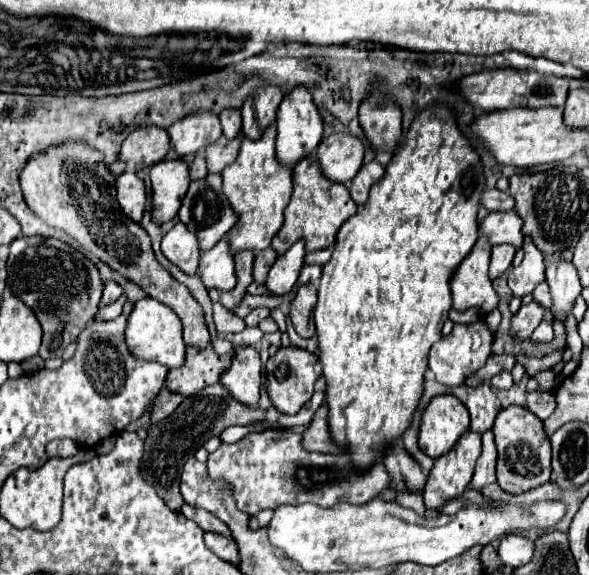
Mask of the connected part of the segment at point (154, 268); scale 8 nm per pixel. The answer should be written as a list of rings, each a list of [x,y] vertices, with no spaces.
[[[67,140],[33,154],[19,174],[27,206],[53,228],[65,230],[83,248],[91,250],[101,262],[125,278],[139,284],[151,298],[167,304],[183,324],[183,340],[191,346],[209,346],[209,330],[203,320],[199,302],[185,284],[177,282],[155,258],[147,232],[127,218],[117,204],[115,176],[107,168],[103,154],[87,142]]]

